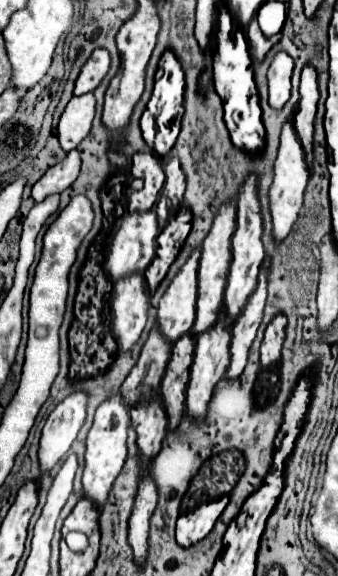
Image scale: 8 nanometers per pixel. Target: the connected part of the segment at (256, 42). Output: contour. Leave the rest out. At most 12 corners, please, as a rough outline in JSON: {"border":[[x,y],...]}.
{"border":[[258,22],[248,26],[246,38],[256,62],[262,62],[280,34],[266,38]]}

